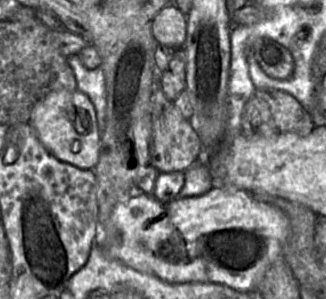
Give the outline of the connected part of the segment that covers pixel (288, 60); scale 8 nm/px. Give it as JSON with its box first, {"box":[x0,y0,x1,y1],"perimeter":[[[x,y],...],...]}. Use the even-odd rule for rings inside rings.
{"box":[250,37,294,79],"perimeter":[[[257,37],[250,51],[260,67],[276,79],[288,79],[294,72],[294,59],[290,50],[269,37]]]}

